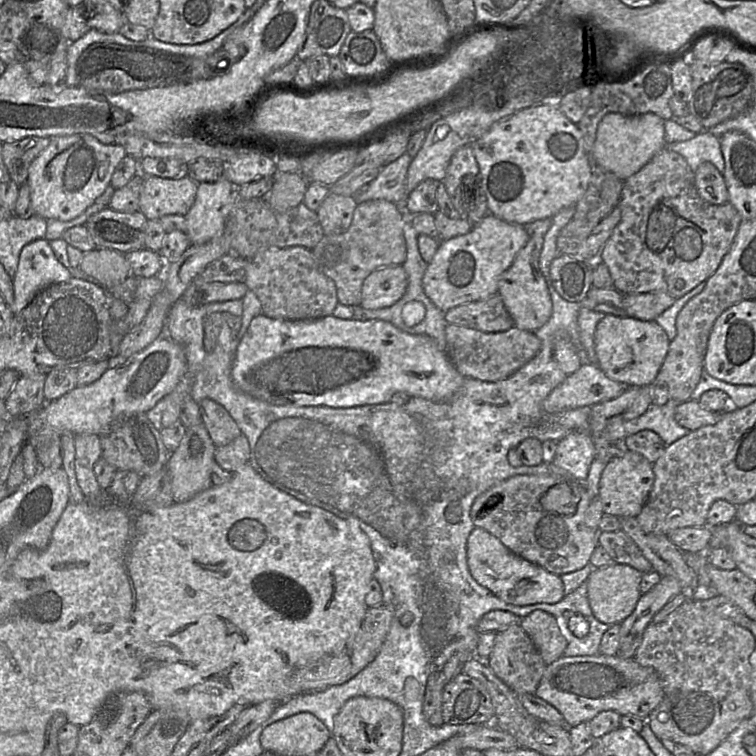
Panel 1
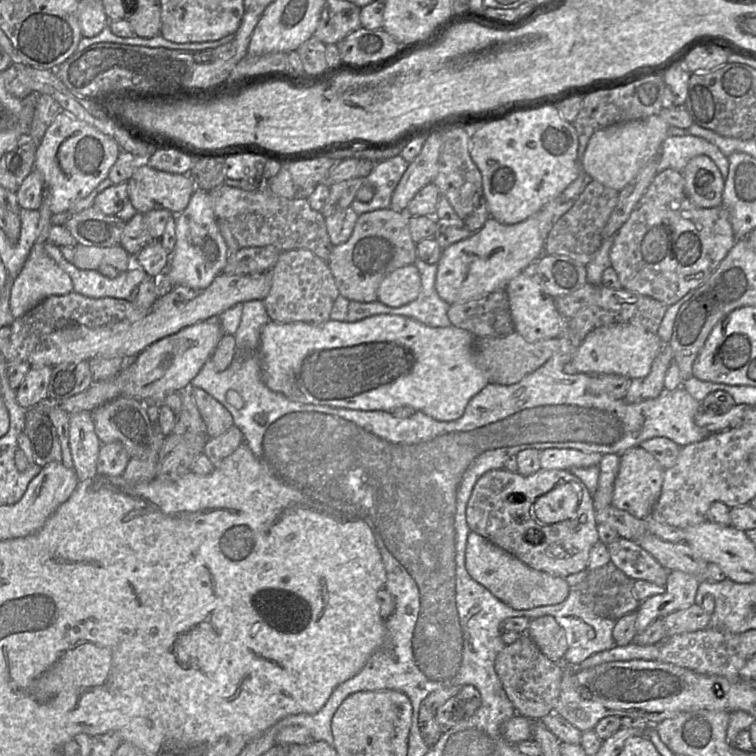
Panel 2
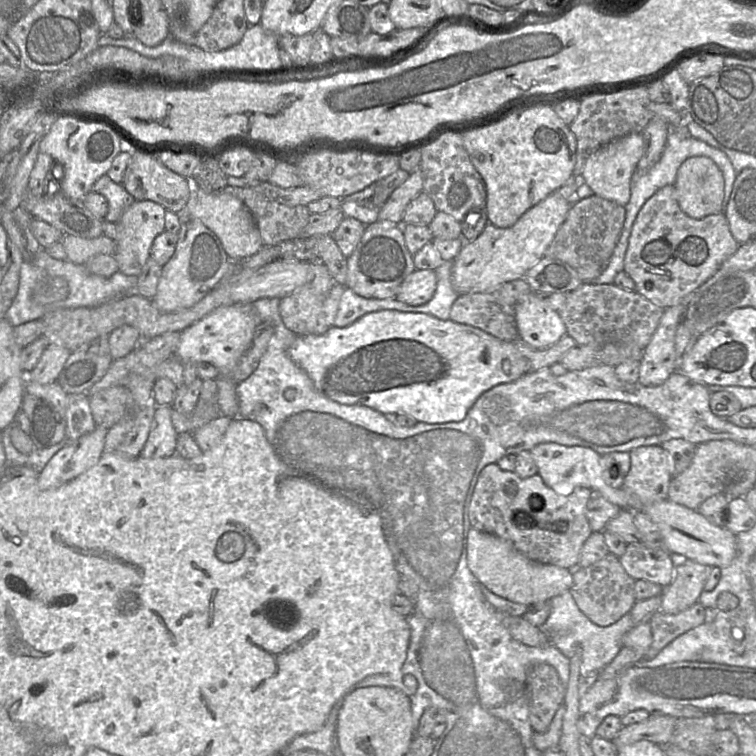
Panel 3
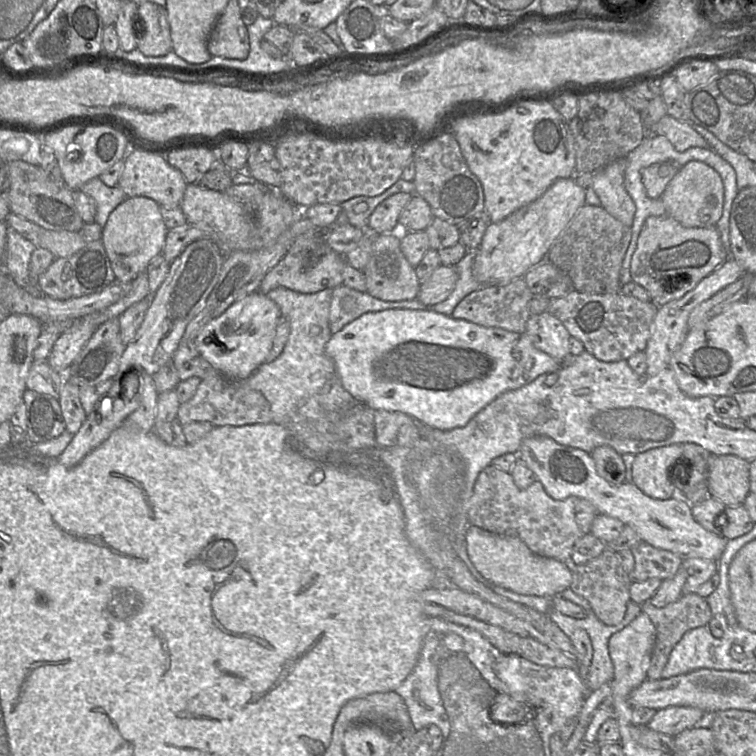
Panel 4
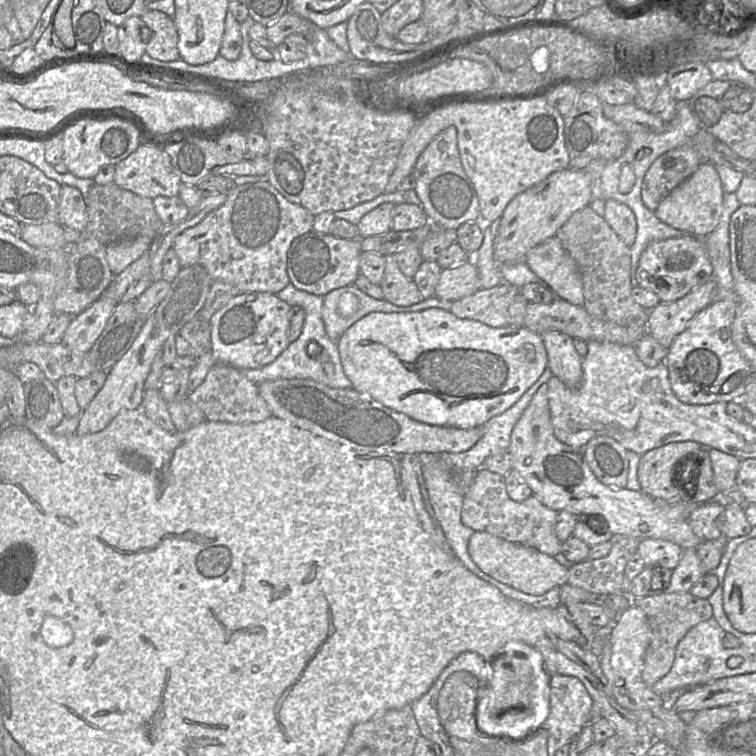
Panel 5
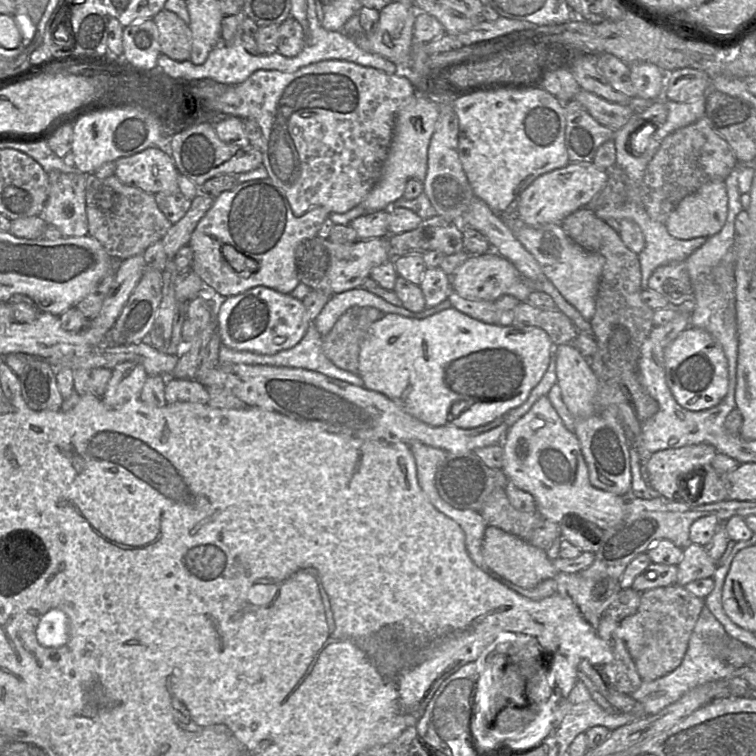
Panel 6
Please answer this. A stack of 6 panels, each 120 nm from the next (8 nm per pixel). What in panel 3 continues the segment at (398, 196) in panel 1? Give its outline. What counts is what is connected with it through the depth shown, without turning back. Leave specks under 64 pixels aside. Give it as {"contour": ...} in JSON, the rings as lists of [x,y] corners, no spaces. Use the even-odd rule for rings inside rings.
{"contour":[[[399,168],[363,190],[340,198],[344,217],[355,218],[364,225],[378,221],[379,211],[392,192],[407,180],[409,174]]]}

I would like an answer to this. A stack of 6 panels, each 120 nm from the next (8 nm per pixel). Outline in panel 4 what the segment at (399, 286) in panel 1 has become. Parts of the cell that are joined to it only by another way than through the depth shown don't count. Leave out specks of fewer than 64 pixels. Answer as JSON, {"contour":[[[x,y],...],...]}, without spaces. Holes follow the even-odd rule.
{"contour":[[[439,266],[432,275],[421,283],[417,300],[425,305],[438,304],[453,292],[458,280],[455,266]]]}

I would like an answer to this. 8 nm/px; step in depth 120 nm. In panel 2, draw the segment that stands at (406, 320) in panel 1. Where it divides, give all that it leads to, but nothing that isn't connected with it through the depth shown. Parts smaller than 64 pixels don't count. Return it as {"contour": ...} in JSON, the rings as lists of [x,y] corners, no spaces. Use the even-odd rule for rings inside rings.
{"contour":[[[417,257],[414,265],[420,273],[422,284],[417,299],[399,309],[389,309],[389,312],[380,314],[411,318],[434,328],[453,326],[448,318],[450,305],[441,299],[435,288],[437,264],[427,264]]]}

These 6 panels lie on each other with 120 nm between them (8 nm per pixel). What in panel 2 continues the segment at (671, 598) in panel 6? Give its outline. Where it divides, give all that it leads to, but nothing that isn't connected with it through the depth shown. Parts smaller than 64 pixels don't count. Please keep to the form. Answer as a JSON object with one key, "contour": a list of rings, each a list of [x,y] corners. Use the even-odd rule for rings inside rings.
{"contour":[[[694,603],[688,608],[673,612],[664,617],[666,625],[666,638],[676,634],[694,632],[708,627],[711,614],[702,606]]]}

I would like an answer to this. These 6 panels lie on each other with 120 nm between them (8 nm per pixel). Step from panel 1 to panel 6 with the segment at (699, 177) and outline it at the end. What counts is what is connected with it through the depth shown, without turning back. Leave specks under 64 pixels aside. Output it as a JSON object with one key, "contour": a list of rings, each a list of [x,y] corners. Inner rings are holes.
{"contour":[[[713,180],[683,198],[664,223],[668,233],[680,240],[709,238],[718,233],[727,217],[728,198],[724,181]]]}

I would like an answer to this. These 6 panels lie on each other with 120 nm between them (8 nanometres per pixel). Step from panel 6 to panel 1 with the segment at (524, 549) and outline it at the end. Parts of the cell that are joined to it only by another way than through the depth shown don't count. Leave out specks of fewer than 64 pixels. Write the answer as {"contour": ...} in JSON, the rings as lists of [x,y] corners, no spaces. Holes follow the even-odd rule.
{"contour":[[[474,527],[466,548],[467,564],[472,577],[505,603],[517,606],[555,604],[565,596],[560,576],[516,555],[498,538],[482,528]]]}

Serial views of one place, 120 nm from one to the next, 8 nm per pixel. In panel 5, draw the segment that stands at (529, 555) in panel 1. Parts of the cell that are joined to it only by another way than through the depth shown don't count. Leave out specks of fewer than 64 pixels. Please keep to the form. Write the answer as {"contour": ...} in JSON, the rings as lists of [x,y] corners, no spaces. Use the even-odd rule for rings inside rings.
{"contour":[[[482,467],[465,494],[461,520],[474,531],[485,531],[554,557],[562,552],[563,544],[555,534],[557,515],[557,511],[545,506],[534,494],[521,502],[512,500],[506,490],[505,476]]]}

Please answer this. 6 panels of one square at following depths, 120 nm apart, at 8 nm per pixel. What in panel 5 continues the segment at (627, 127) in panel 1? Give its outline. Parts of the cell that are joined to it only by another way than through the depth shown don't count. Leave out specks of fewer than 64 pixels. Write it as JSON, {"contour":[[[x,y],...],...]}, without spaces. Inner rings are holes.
{"contour":[[[613,199],[605,200],[604,219],[629,248],[634,244],[637,223],[633,211],[627,205]]]}

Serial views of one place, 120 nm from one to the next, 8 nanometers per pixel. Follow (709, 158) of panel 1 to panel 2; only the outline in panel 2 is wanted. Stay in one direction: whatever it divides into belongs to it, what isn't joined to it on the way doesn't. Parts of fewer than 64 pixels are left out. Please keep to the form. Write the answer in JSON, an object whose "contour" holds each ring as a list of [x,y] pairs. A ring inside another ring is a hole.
{"contour":[[[686,134],[684,136],[667,136],[659,152],[657,173],[665,169],[682,172],[690,159],[705,155],[713,160],[725,180],[729,172],[728,158],[718,147],[707,140]]]}

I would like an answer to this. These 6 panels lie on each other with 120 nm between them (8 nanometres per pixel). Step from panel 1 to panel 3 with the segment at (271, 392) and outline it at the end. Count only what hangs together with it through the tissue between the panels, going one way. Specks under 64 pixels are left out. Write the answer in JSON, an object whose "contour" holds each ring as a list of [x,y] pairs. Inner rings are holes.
{"contour":[[[380,310],[368,313],[346,327],[330,327],[320,335],[298,335],[288,350],[289,357],[302,368],[312,380],[316,390],[323,396],[344,405],[360,405],[382,414],[407,414],[418,422],[442,424],[462,421],[476,400],[487,390],[503,383],[513,382],[530,372],[529,360],[518,350],[515,342],[500,340],[478,328],[449,320],[440,320],[423,313],[404,313]]]}

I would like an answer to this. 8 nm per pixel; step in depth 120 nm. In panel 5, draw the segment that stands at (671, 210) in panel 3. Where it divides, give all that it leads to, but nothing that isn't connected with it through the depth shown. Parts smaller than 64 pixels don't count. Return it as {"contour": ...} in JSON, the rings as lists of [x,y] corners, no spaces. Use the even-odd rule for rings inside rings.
{"contour":[[[694,235],[653,241],[642,252],[636,270],[637,286],[655,293],[661,303],[681,299],[695,287],[712,278],[713,267],[703,238]]]}

